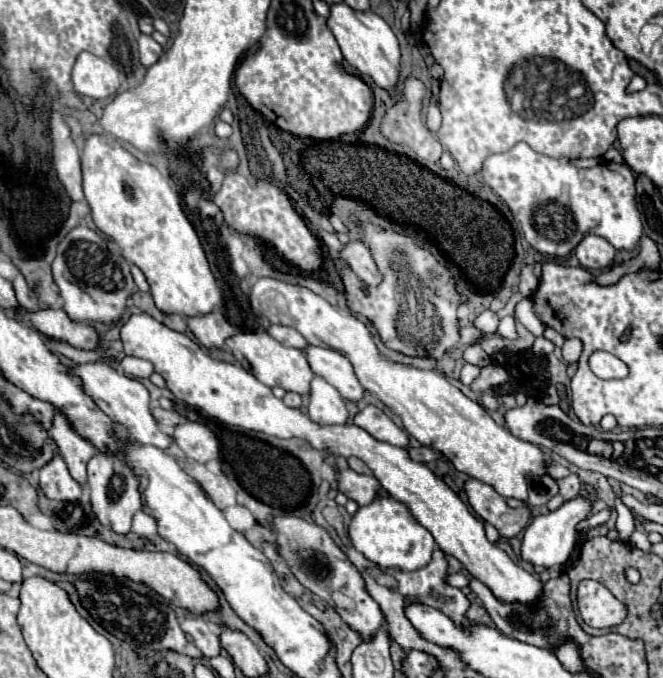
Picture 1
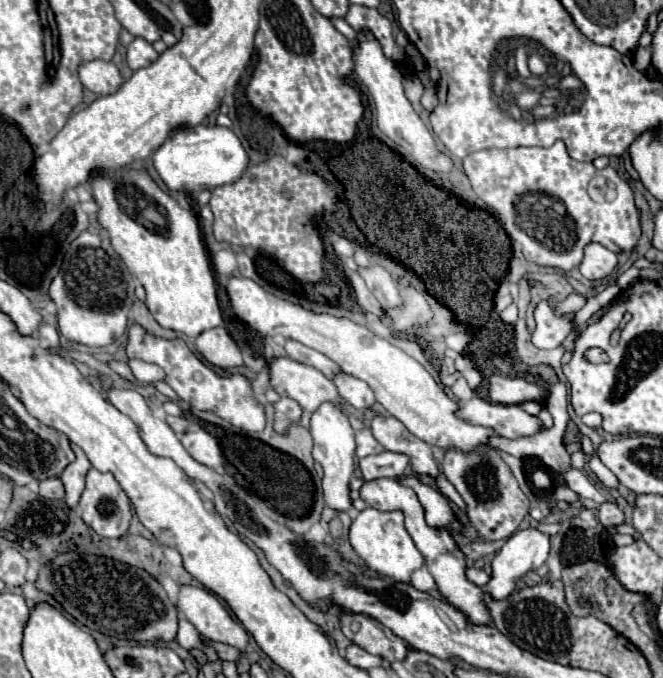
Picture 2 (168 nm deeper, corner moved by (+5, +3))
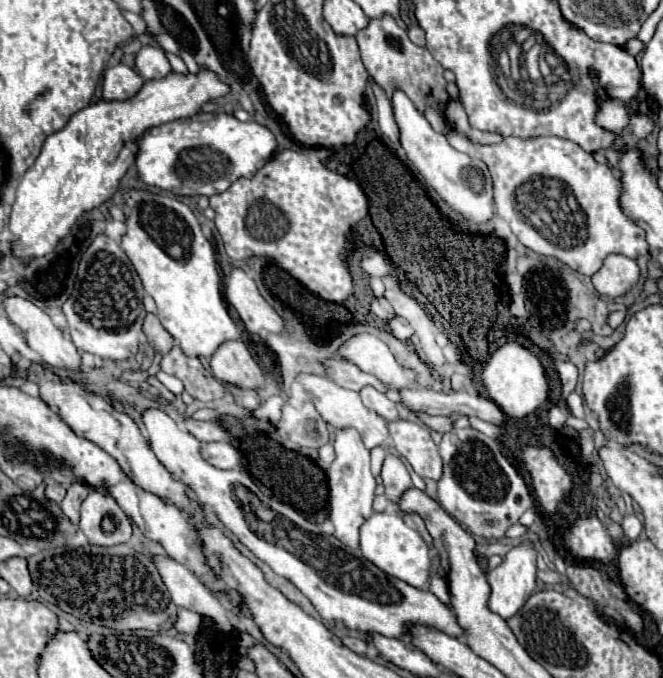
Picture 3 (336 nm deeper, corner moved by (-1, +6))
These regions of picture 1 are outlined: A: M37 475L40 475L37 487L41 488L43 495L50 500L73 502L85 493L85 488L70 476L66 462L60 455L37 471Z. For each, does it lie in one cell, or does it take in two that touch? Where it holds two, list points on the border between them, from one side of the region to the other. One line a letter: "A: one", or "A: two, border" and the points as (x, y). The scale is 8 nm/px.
A: one

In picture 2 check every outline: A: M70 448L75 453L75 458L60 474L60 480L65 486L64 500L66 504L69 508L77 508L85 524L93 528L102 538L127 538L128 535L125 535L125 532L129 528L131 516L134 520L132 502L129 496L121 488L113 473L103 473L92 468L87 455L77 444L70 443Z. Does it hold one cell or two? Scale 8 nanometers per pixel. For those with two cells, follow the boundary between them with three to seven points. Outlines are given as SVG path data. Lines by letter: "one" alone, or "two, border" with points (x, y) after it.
A: two, border (91, 467), (85, 474), (85, 485), (77, 507)

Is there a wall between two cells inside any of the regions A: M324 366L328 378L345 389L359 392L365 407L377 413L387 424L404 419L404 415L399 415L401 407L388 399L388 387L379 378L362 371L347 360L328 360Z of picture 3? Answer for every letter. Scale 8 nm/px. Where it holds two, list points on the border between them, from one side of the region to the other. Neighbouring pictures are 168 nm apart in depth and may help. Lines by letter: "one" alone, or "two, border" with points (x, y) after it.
A: two, border (360, 392), (365, 386), (370, 385), (385, 393)

